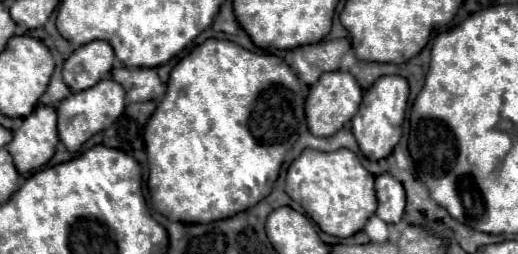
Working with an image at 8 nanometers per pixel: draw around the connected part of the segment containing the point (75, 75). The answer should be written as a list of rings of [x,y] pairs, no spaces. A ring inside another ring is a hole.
[[[90,41],[76,49],[64,63],[62,77],[72,91],[84,91],[108,77],[114,67],[114,51],[106,41]]]

